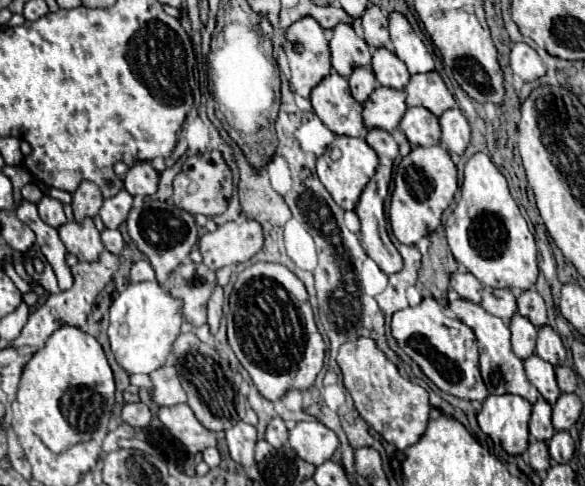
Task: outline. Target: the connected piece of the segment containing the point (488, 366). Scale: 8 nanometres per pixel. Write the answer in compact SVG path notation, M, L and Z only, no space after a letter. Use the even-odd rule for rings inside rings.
M451 294L449 300L447 300L447 308L463 322L467 324L475 336L477 336L477 346L479 346L479 368L481 368L481 376L483 376L483 382L487 386L487 390L491 394L519 394L523 398L527 398L531 404L539 398L539 392L537 388L527 380L525 376L525 370L523 370L523 362L521 358L517 358L511 350L511 342L509 342L509 328L507 324L489 314L487 310L483 310L479 304L475 302L469 302L467 298L461 298L457 294Z

